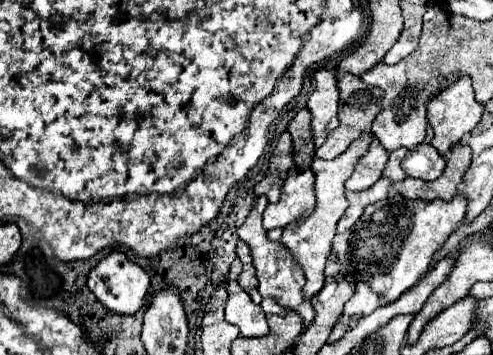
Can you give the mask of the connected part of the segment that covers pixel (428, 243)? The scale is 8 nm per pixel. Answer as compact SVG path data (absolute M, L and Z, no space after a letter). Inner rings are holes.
M390 193L388 199L366 207L358 223L350 229L354 233L350 235L352 271L348 271L348 277L354 281L368 281L376 293L386 297L388 303L396 301L404 291L416 285L424 273L428 273L432 255L464 221L464 215L466 197L460 195L452 201L420 201Z

